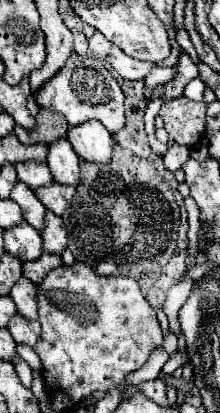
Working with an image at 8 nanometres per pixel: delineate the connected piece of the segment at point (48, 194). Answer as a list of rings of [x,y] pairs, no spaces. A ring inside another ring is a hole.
[[[51,183],[51,185],[45,185],[45,187],[39,187],[35,189],[35,195],[37,199],[49,209],[53,211],[55,215],[61,215],[65,211],[65,207],[71,203],[73,199],[73,193],[75,193],[75,187],[71,185],[61,185],[61,183]]]

